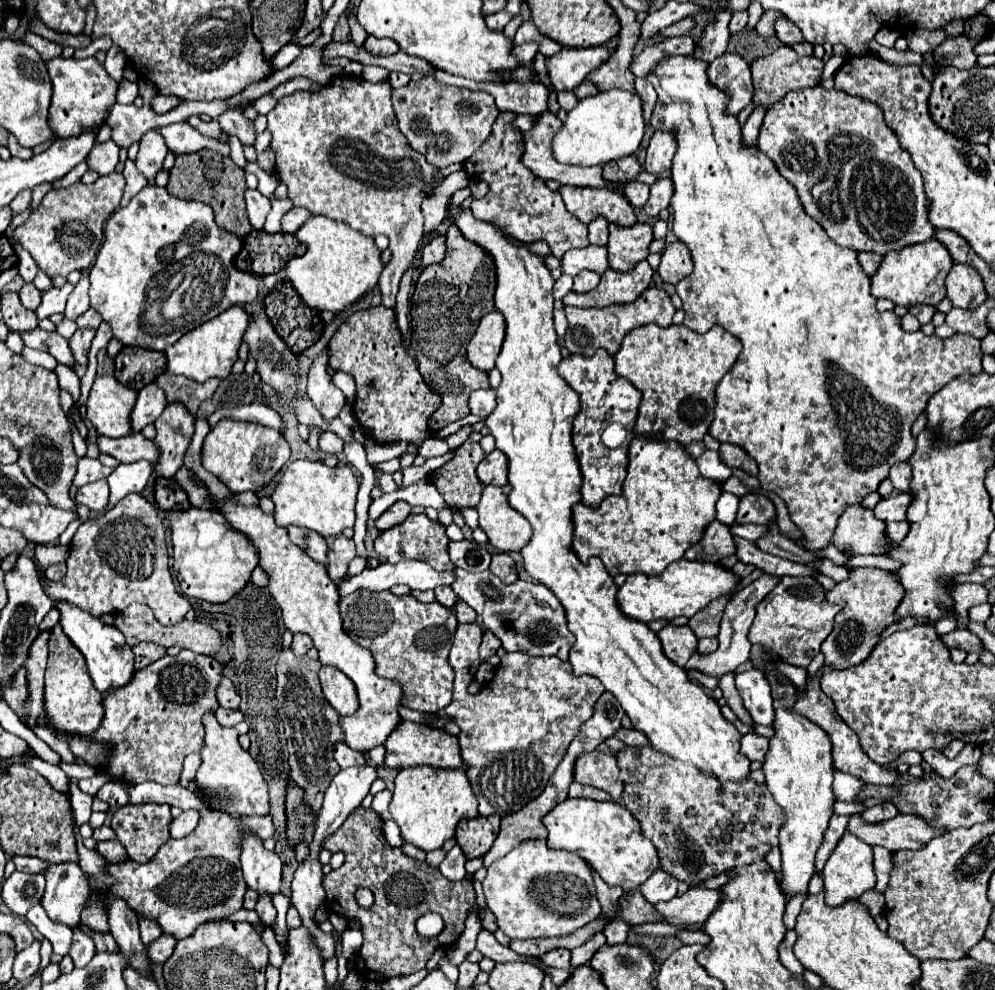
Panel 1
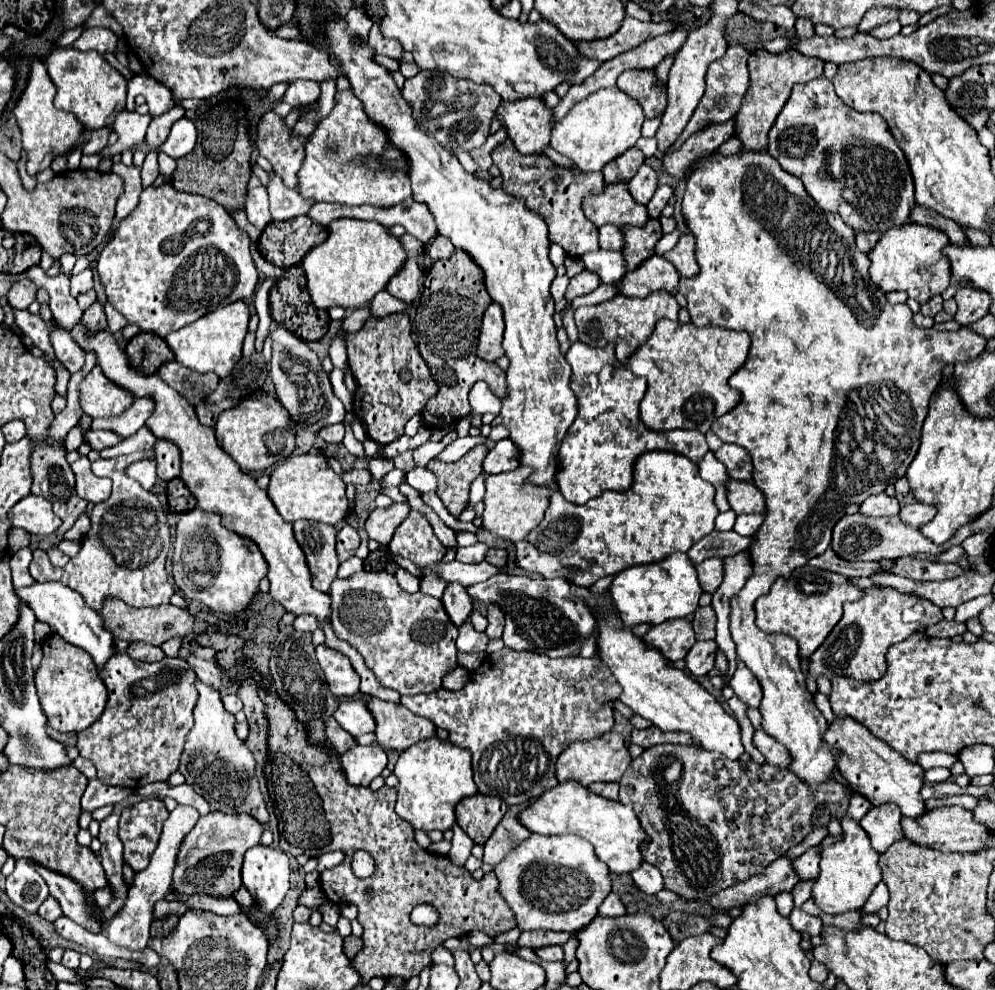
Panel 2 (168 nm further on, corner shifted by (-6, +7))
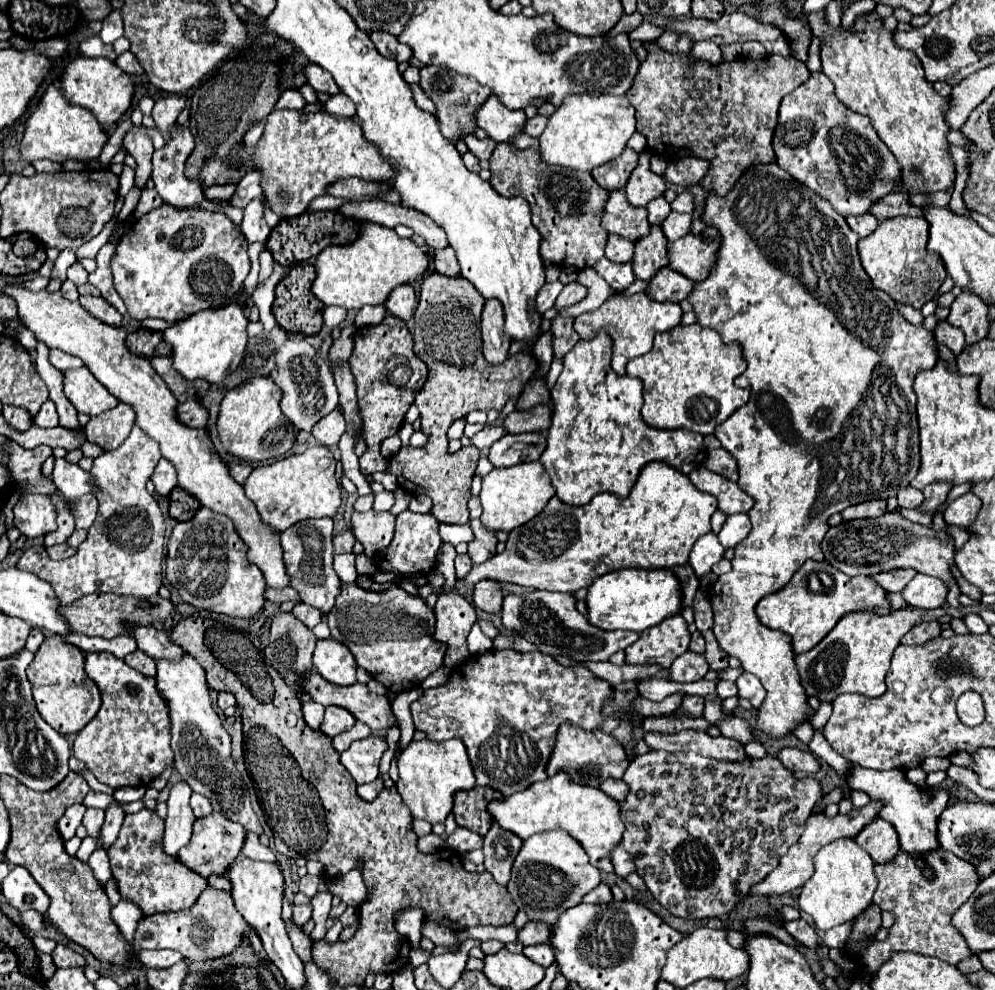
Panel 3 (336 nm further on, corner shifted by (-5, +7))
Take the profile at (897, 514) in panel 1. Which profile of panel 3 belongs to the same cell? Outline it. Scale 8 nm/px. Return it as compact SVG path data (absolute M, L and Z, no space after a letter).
M870 500L856 506L850 506L842 512L842 520L854 520L854 518L876 518L886 512L886 500Z

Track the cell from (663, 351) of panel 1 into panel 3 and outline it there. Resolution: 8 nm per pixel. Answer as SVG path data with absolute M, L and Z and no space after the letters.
M700 324L676 326L654 338L654 346L648 354L638 356L628 362L628 376L640 378L644 386L644 406L642 418L654 428L688 428L698 434L714 434L714 428L732 416L750 398L750 390L736 388L734 380L746 370L742 350L738 344L724 344L714 328L704 328Z

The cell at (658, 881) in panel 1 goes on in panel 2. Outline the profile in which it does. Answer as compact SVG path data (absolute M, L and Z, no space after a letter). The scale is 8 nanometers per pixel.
M647 862L641 864L641 868L637 868L637 870L631 872L631 878L649 896L653 896L653 894L657 894L657 892L663 890L661 870L655 868L653 864L647 864Z

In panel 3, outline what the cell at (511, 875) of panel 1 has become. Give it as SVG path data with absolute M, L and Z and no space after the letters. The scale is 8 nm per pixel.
M550 830L524 840L514 860L512 878L506 888L514 904L526 910L530 920L542 920L548 926L554 926L564 910L580 904L582 896L598 884L600 872L588 862L584 848L580 848L580 844L570 834L562 830Z

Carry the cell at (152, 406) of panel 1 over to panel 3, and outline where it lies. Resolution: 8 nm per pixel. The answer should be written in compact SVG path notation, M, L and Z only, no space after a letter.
M120 402L116 408L90 418L90 422L84 426L84 432L88 434L86 438L104 450L114 450L130 434L134 418L134 410L128 404Z

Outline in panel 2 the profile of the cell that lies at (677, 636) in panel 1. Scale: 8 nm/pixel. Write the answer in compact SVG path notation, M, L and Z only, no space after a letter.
M681 618L681 620L667 620L663 624L655 624L651 626L651 630L647 632L647 636L643 638L647 644L659 648L659 652L675 662L687 656L687 652L691 650L691 646L695 644L695 632L689 620Z

